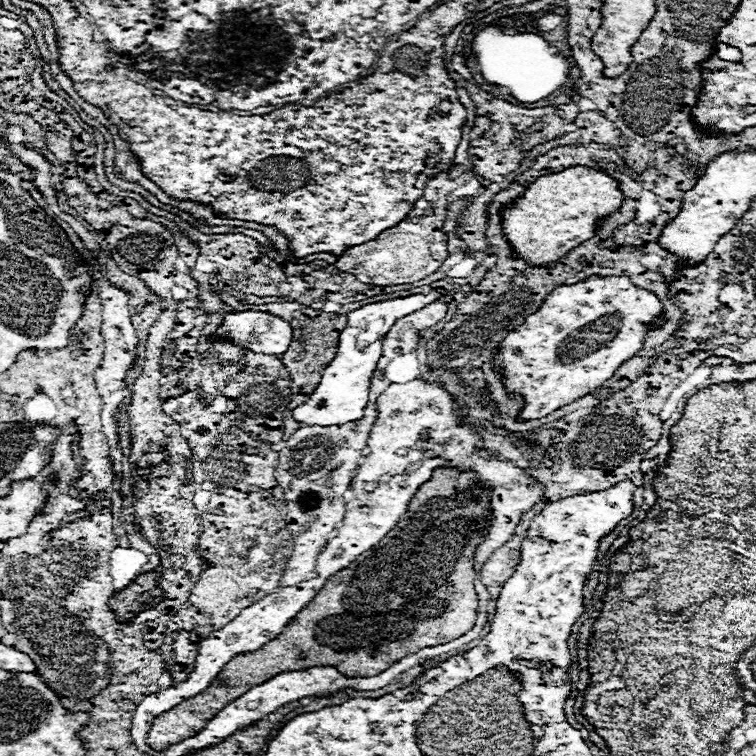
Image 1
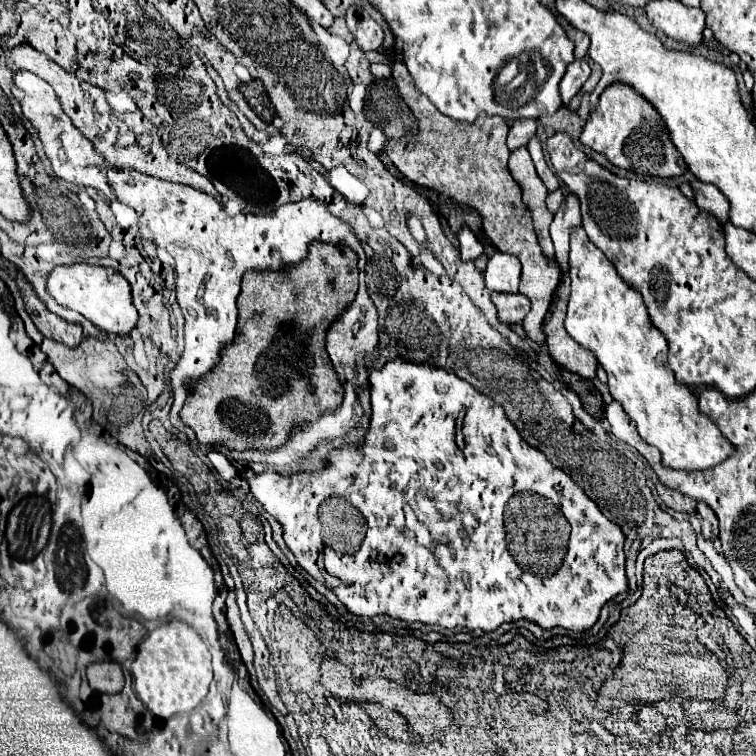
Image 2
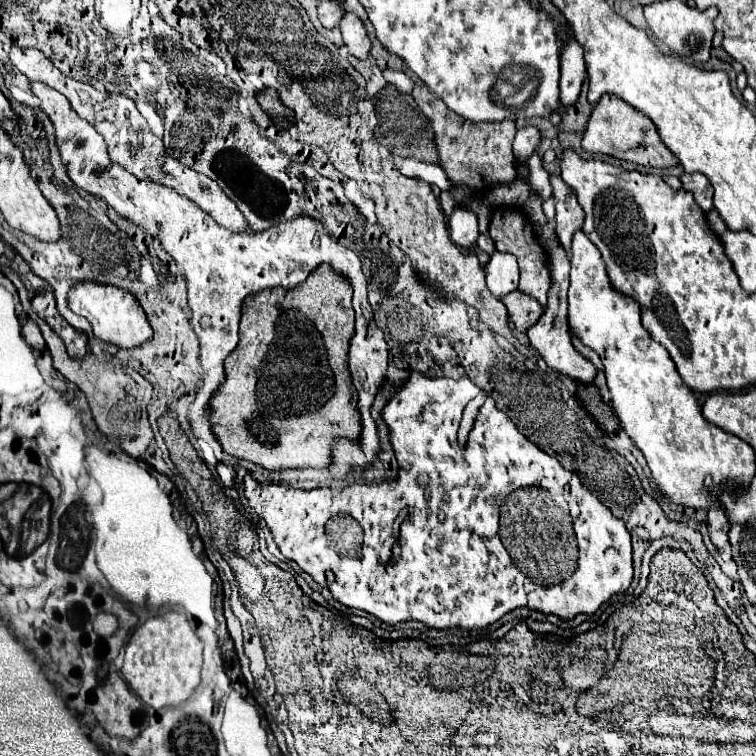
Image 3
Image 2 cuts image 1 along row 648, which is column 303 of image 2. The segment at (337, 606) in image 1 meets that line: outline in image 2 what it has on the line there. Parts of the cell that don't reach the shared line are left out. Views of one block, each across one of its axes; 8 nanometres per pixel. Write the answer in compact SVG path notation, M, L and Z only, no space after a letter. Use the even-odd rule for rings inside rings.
M312 242L312 246L308 246L308 254L304 258L304 262L296 264L296 266L284 266L282 270L266 270L266 272L252 272L248 270L242 276L242 292L238 296L238 326L236 326L236 338L232 340L232 346L226 346L220 354L220 362L204 376L200 378L200 382L192 382L190 384L190 396L186 398L182 410L180 410L180 420L192 428L196 432L196 438L200 444L208 444L208 446L228 446L232 450L246 450L246 448L256 448L256 450L272 450L280 444L284 444L288 440L288 430L292 430L294 424L304 422L304 420L316 420L320 414L336 408L340 404L340 396L342 396L342 384L332 368L332 362L328 358L326 346L324 346L324 332L328 328L328 322L332 324L338 314L352 302L352 298L356 296L358 290L358 254L354 254L352 248L348 246L332 246L326 242Z

